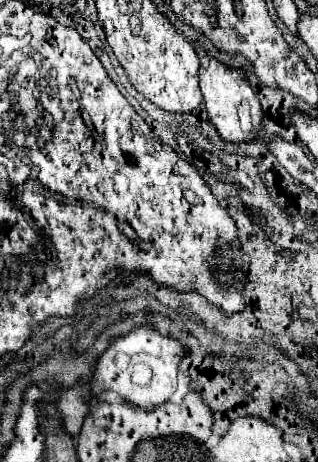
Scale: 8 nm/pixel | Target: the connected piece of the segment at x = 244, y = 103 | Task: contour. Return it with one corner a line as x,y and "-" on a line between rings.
210,59
208,65
200,69
200,89
204,95
204,105
208,111
208,117
212,125
216,127
218,135
228,143
244,143
256,137
256,133
262,129
262,109
260,101
254,95
252,87
246,81
246,75
242,71
230,69
216,59

